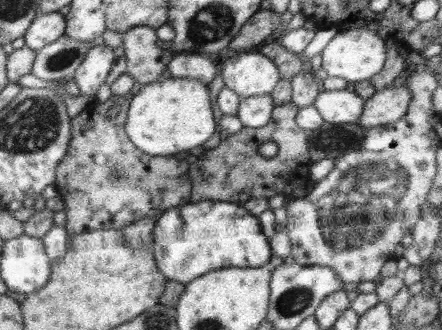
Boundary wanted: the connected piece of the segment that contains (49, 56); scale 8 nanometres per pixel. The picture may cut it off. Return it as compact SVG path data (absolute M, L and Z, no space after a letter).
M63 36L59 41L52 42L51 45L44 46L44 49L36 52L30 74L44 81L73 79L74 71L83 63L88 51L98 44L104 44L102 38L82 44L78 40Z

